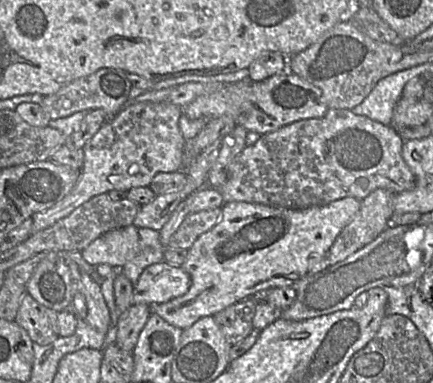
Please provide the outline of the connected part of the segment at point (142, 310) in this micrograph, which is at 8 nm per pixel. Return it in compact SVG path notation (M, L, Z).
M142 303L132 304L118 318L116 326L113 326L110 330L108 342L116 343L122 350L132 353L150 314L149 305Z

